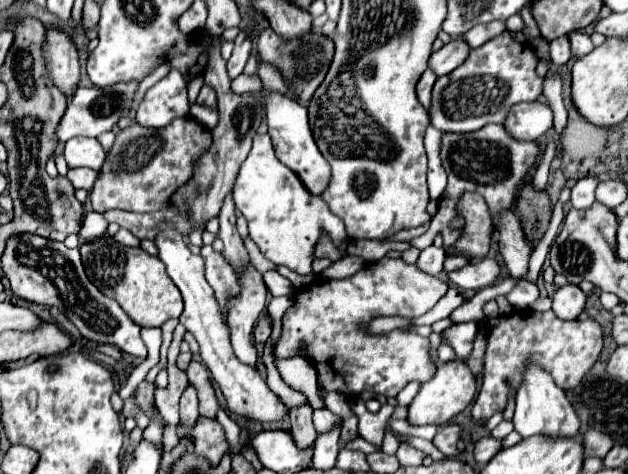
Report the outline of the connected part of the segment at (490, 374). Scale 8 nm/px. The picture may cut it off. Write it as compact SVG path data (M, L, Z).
M553 311L545 313L513 313L501 315L499 323L489 329L487 351L483 359L483 383L473 403L471 417L475 425L483 425L489 417L503 411L509 403L509 393L517 391L523 383L527 365L539 365L553 381L569 391L577 387L583 375L593 367L603 349L601 325L593 319L563 321Z

